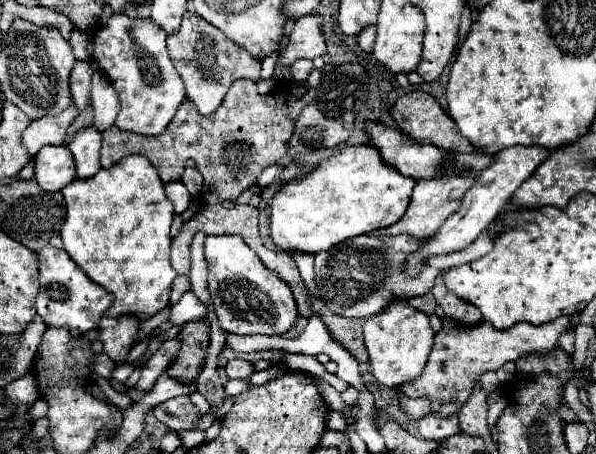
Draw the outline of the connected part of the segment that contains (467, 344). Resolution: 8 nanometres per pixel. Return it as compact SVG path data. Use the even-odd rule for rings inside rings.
M570 316L556 318L554 322L546 326L530 326L526 322L520 322L518 326L506 328L506 330L494 330L488 326L488 322L480 322L478 326L454 326L450 318L442 318L444 326L434 338L434 346L428 358L428 364L420 378L402 384L398 390L410 398L428 398L432 402L432 414L438 414L442 418L454 416L460 412L460 406L466 404L466 400L472 394L472 384L478 376L490 370L498 370L506 362L516 362L518 358L526 356L546 356L552 350L558 348L560 334L574 328Z

